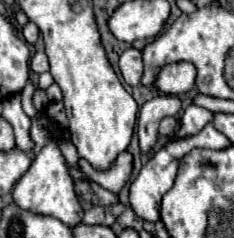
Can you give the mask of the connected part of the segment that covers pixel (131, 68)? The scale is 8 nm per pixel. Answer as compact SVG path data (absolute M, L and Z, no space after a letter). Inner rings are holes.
M128 47L122 55L120 55L120 73L124 77L124 81L128 85L138 85L140 77L144 71L144 63L142 63L142 51Z

